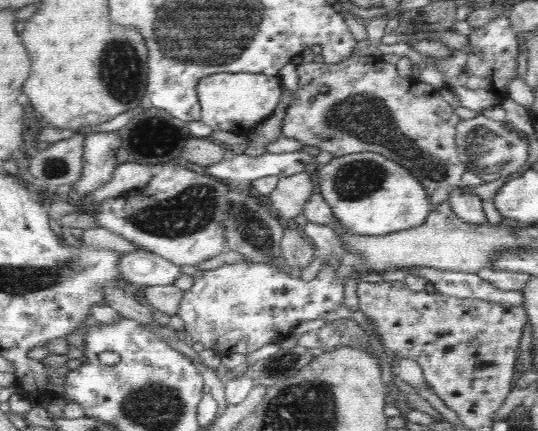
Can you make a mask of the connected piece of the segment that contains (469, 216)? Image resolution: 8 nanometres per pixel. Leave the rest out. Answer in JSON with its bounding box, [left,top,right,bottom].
[447,187,488,225]

